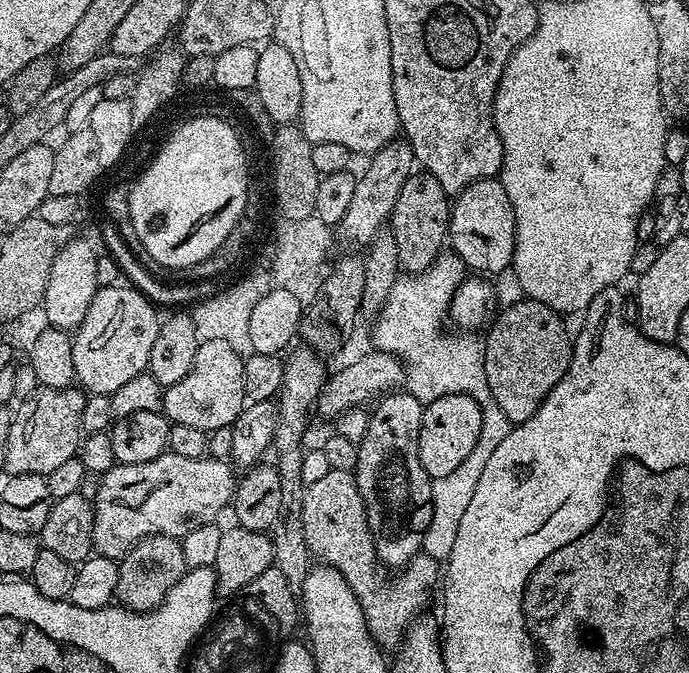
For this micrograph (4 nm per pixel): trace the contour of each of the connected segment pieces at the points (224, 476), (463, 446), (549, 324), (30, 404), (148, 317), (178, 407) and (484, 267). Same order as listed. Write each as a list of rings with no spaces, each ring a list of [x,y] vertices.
[[[170,451],[154,458],[154,462],[113,464],[112,469],[100,476],[100,485],[94,501],[92,546],[95,555],[119,562],[138,541],[145,540],[148,536],[183,538],[186,534],[190,534],[190,530],[198,530],[198,526],[213,523],[217,519],[216,515],[227,504],[229,507],[233,503],[237,483],[237,473],[228,460],[182,458],[182,454],[174,454]]]
[[[448,394],[424,405],[418,434],[418,458],[422,462],[422,470],[426,470],[433,480],[454,474],[454,470],[458,470],[458,466],[470,458],[470,450],[474,450],[478,434],[482,434],[482,422],[482,410],[478,402],[466,394]]]
[[[519,298],[513,302],[509,308],[501,307],[495,313],[490,327],[487,329],[488,337],[483,337],[486,382],[489,383],[490,392],[494,396],[495,402],[502,408],[502,411],[509,418],[512,425],[518,425],[526,422],[542,406],[546,394],[562,382],[566,370],[570,366],[572,357],[573,337],[568,336],[568,328],[564,325],[565,317],[556,312],[550,306],[542,306],[542,302]]]
[[[76,386],[70,388],[37,387],[34,395],[19,405],[20,413],[18,411],[15,413],[10,426],[5,473],[8,476],[38,474],[46,478],[61,462],[66,462],[66,458],[77,455],[82,439],[82,410],[84,409],[85,399],[85,393]]]
[[[120,282],[97,288],[86,318],[82,318],[72,336],[75,383],[85,393],[111,397],[130,378],[145,372],[162,323],[161,313],[156,312],[157,305],[150,303],[137,288]]]
[[[201,340],[190,366],[190,374],[174,386],[164,389],[163,413],[172,424],[194,426],[194,430],[213,432],[219,428],[231,428],[233,422],[246,407],[242,386],[244,358],[234,352],[224,341]]]
[[[499,179],[470,182],[461,192],[455,193],[450,207],[452,213],[447,243],[457,252],[455,255],[460,264],[476,274],[507,273],[512,266],[516,227],[510,198],[506,198],[506,190],[500,185]]]

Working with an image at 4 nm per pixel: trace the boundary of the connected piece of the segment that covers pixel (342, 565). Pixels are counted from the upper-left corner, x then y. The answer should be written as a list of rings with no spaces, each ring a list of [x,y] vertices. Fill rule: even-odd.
[[[331,468],[319,482],[307,485],[304,490],[304,501],[302,502],[302,530],[306,530],[306,546],[308,551],[319,563],[329,564],[354,590],[354,594],[360,600],[364,611],[364,617],[368,623],[370,634],[377,644],[385,650],[399,648],[404,633],[409,626],[425,611],[428,604],[428,595],[436,584],[436,575],[441,575],[441,565],[426,555],[419,555],[413,558],[409,564],[395,574],[385,574],[383,571],[376,572],[378,561],[376,559],[376,547],[370,534],[370,526],[366,518],[366,506],[362,502],[362,494],[358,492],[358,482],[355,475],[346,470],[334,470]]]

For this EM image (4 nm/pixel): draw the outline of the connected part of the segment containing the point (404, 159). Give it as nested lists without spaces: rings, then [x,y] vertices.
[[[403,138],[382,145],[378,151],[371,153],[369,160],[372,161],[365,166],[364,176],[356,176],[354,195],[350,197],[350,210],[346,210],[338,225],[338,231],[346,239],[361,246],[371,244],[372,239],[391,221],[394,202],[398,202],[398,193],[402,186],[406,186],[406,178],[410,178],[417,167],[414,150]]]

